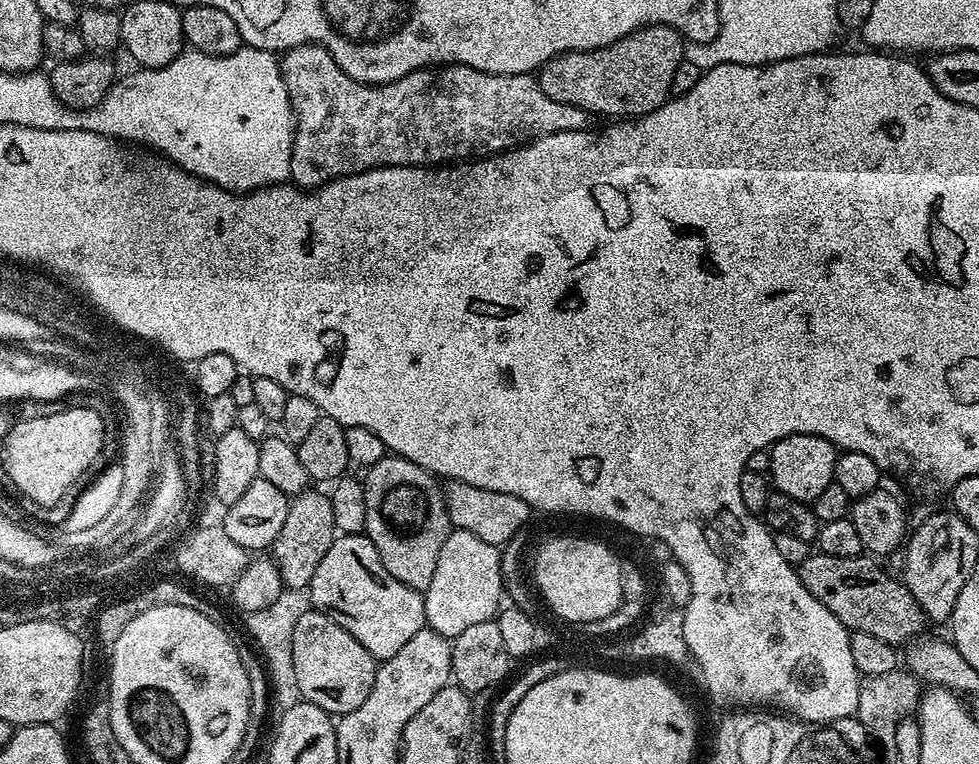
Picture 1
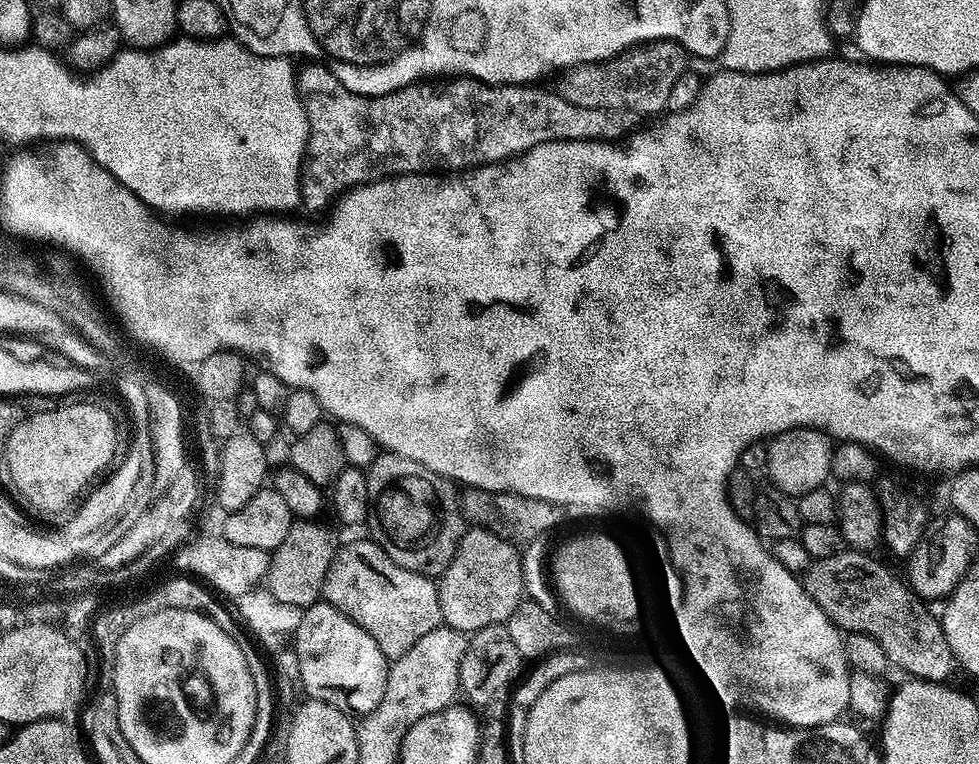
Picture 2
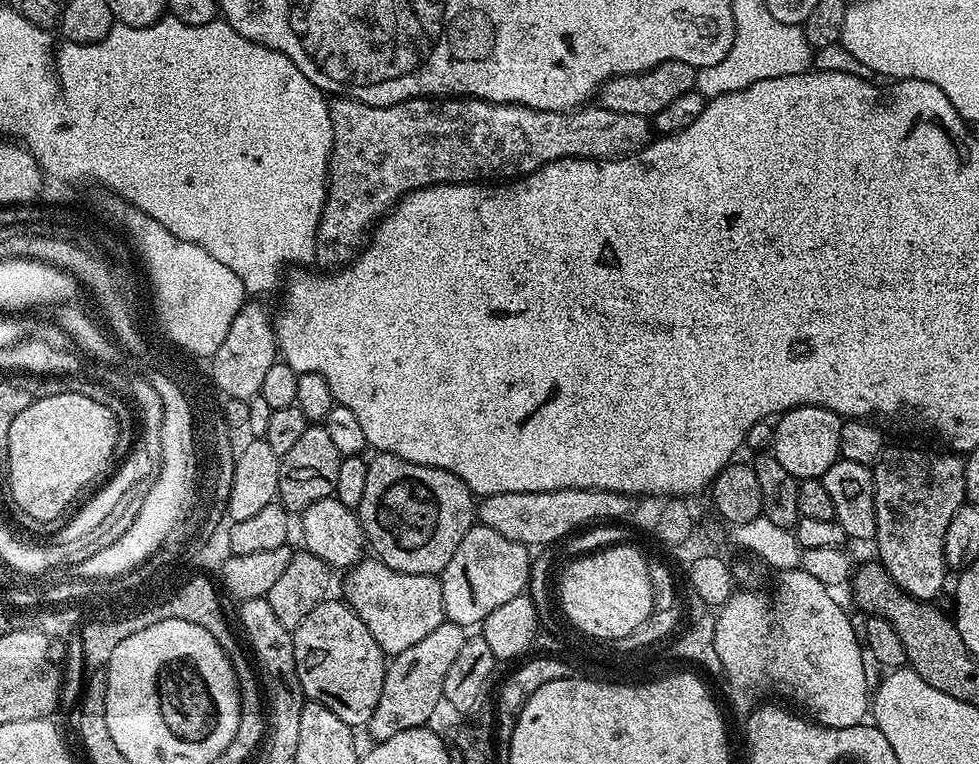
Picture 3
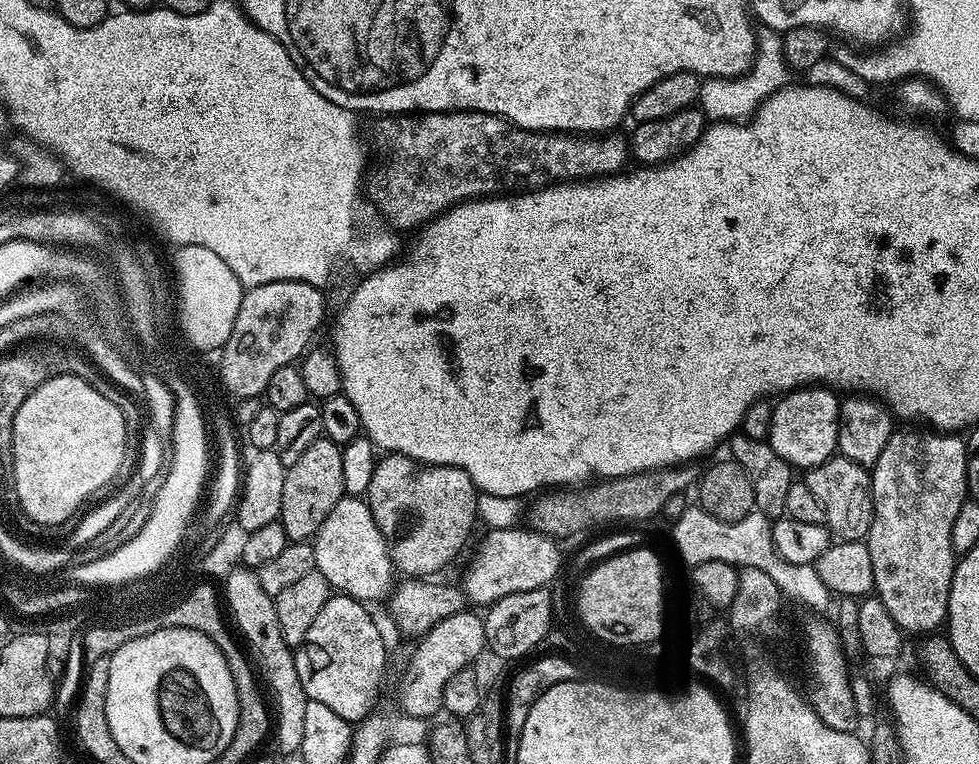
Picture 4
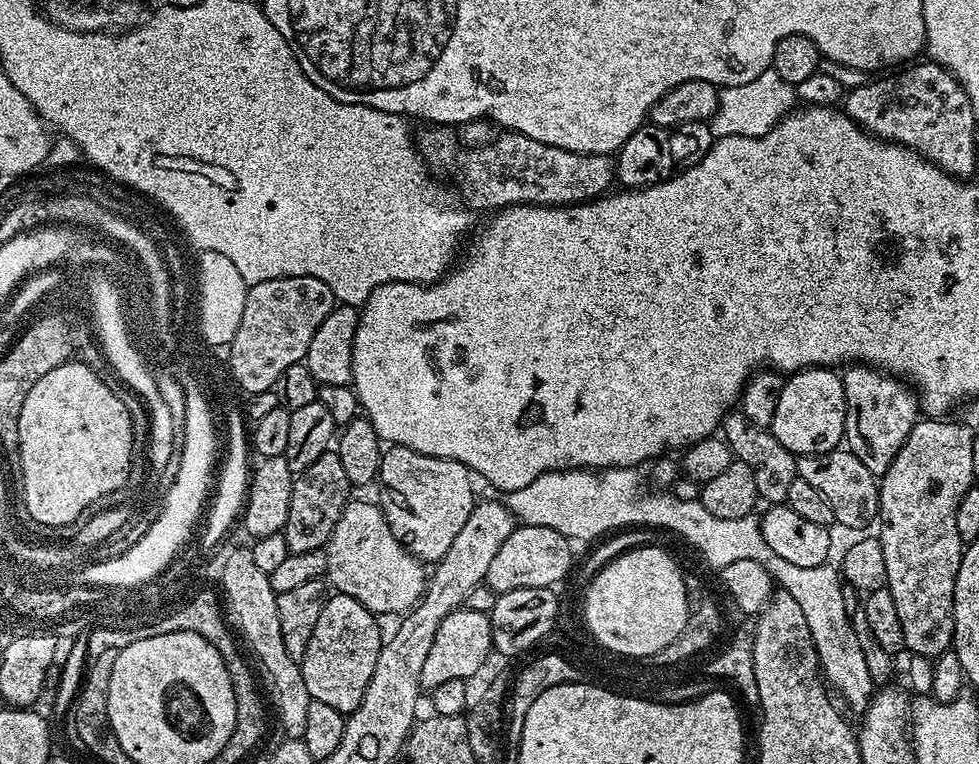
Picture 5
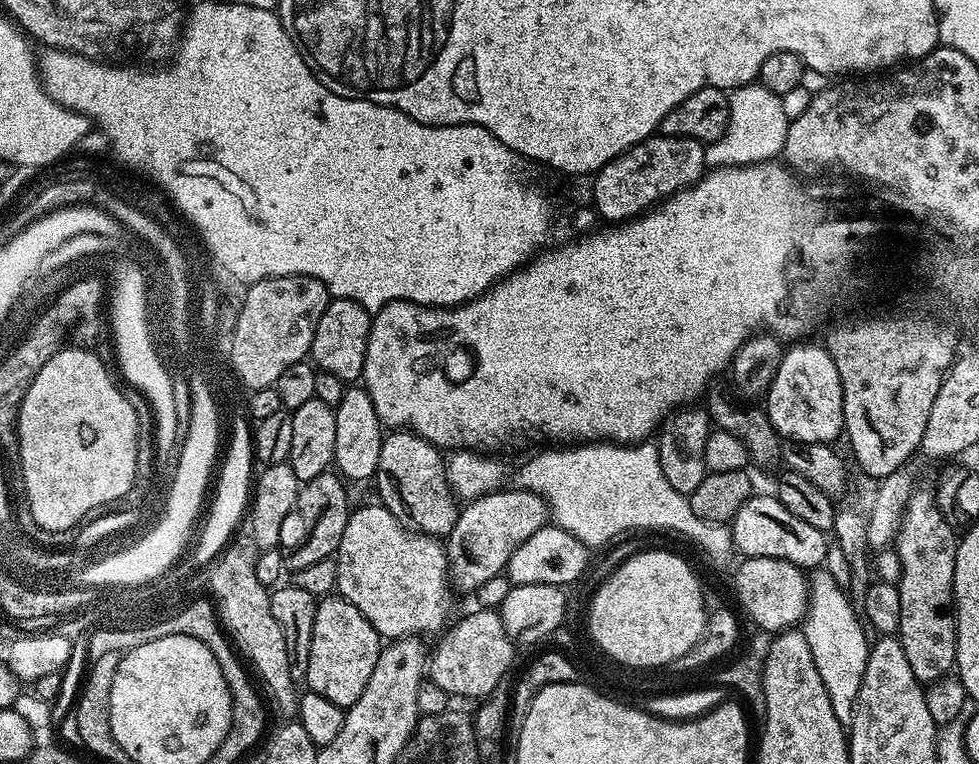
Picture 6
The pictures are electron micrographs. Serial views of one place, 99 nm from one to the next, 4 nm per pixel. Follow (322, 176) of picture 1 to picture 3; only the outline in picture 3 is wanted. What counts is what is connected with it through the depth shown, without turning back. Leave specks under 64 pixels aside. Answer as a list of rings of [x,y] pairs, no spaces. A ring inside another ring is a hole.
[[[336,98],[329,103],[328,109],[334,142],[328,163],[328,197],[316,231],[315,258],[315,263],[321,264],[319,267],[324,270],[339,270],[351,265],[365,247],[369,229],[409,192],[429,188],[432,184],[470,184],[479,180],[511,182],[537,172],[550,162],[571,156],[575,160],[615,160],[641,152],[654,139],[649,117],[622,114],[599,106],[585,106],[571,112],[547,112],[521,104],[495,104],[475,98],[413,98],[386,106]]]

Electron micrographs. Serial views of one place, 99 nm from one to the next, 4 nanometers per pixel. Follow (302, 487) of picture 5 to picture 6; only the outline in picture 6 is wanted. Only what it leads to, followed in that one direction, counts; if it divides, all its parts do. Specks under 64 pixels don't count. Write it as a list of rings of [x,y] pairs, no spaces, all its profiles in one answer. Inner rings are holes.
[[[332,470],[301,483],[296,506],[284,524],[278,545],[284,553],[284,567],[289,573],[294,574],[306,566],[314,566],[314,562],[322,562],[322,558],[327,556],[335,557],[350,511],[348,492],[344,487],[345,481]]]

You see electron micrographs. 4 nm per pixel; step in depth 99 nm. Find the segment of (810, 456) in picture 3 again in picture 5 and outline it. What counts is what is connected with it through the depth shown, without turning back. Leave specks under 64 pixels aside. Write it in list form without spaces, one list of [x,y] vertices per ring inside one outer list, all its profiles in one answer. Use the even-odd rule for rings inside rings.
[[[802,368],[785,379],[770,431],[786,450],[799,458],[837,451],[844,440],[845,422],[846,398],[841,373],[832,368]]]

